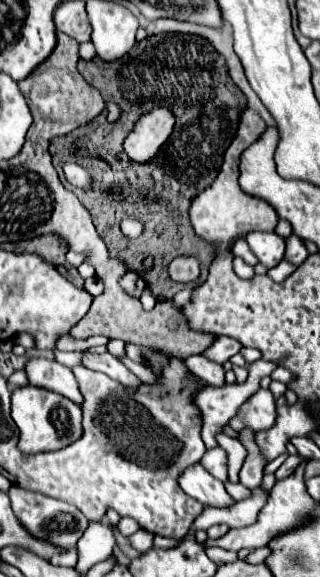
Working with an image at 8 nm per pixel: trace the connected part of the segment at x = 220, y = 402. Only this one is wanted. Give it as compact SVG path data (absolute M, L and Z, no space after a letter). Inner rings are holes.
M259 359L247 365L249 375L243 384L225 384L222 387L207 386L197 395L197 407L203 411L203 431L201 437L207 449L219 447L217 435L229 425L237 415L239 407L260 387L260 380L271 375L278 365L274 362Z

